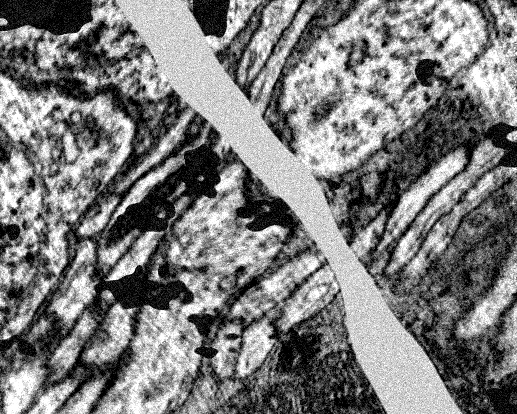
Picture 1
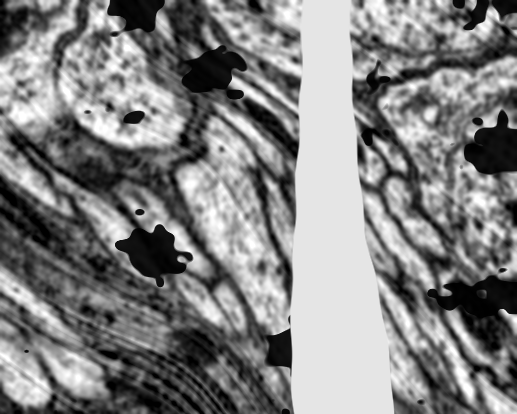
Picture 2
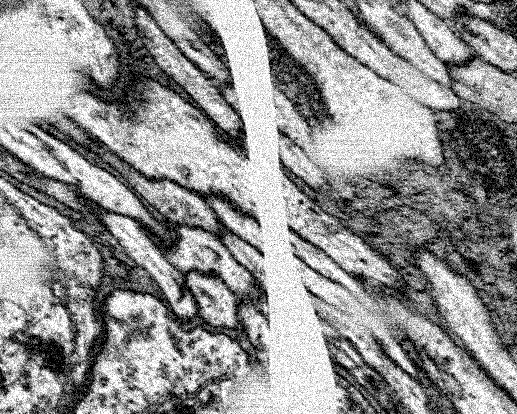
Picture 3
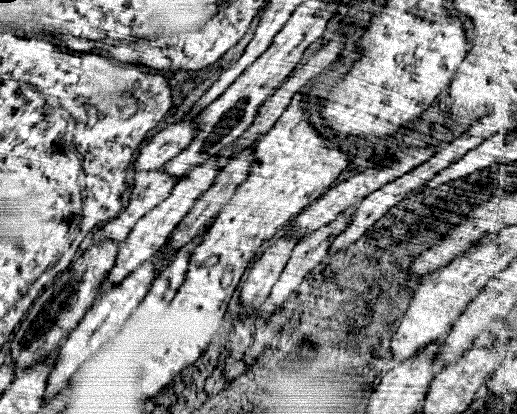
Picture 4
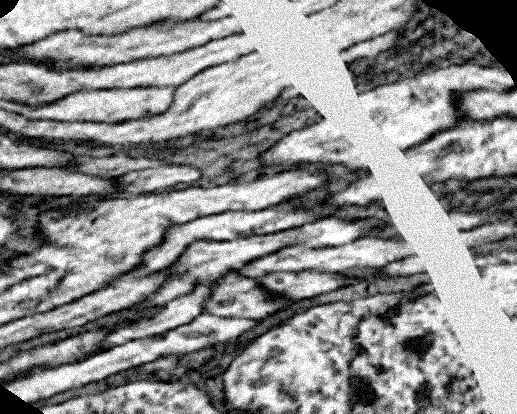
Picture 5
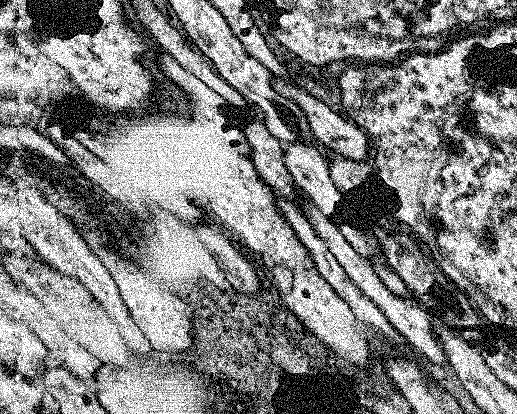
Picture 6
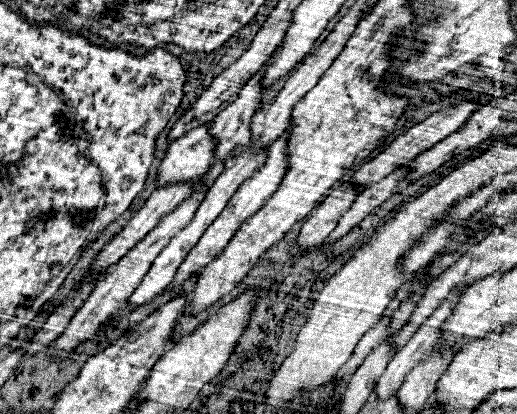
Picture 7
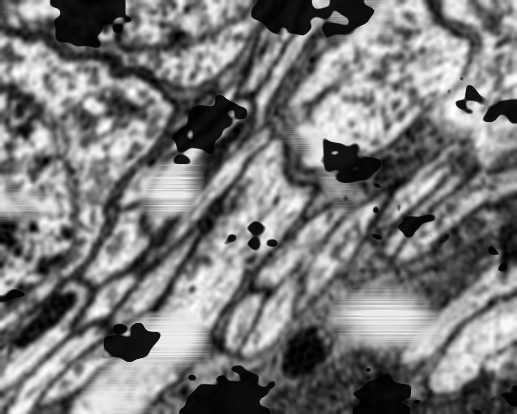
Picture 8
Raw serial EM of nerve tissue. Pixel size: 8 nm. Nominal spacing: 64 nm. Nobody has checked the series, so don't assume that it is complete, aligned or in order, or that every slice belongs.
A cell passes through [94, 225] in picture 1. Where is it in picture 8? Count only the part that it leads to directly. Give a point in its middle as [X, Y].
[136, 188]

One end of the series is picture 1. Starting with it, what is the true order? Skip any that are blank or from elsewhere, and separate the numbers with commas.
1, 8, 2, 4, 6, 3, 7, 5

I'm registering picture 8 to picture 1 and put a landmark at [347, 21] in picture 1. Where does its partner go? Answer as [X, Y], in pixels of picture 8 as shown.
[342, 43]

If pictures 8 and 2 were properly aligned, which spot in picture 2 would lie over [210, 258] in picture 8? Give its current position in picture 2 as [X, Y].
[265, 257]

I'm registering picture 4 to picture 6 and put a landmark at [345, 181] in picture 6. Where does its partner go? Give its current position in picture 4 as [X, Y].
[167, 181]

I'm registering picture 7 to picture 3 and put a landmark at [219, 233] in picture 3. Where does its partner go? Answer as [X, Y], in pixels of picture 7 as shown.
[236, 172]

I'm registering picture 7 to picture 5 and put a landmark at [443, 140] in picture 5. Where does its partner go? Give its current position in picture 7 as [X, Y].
[162, 348]

